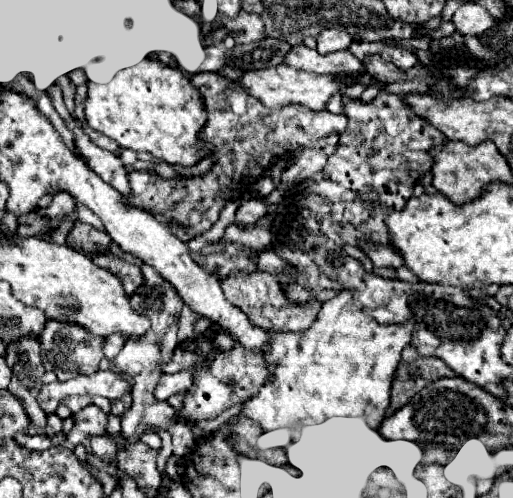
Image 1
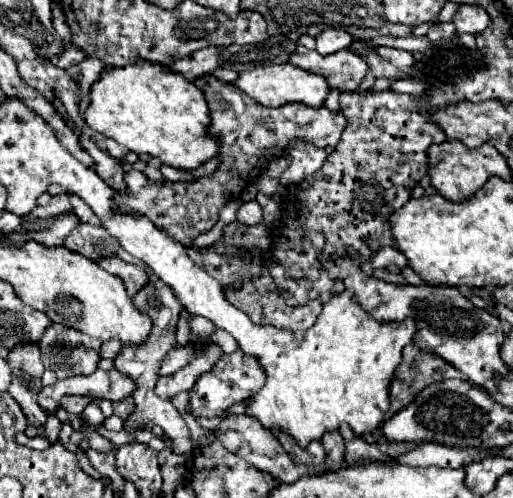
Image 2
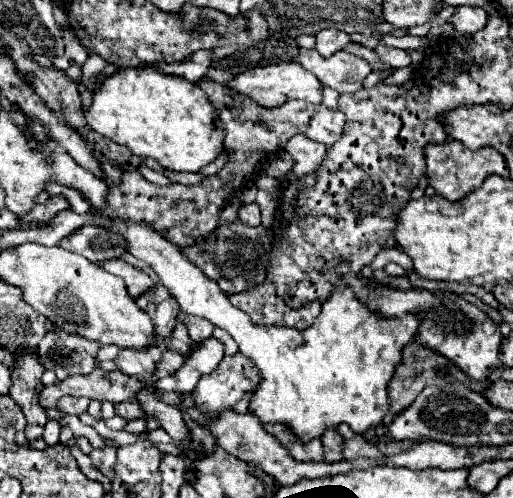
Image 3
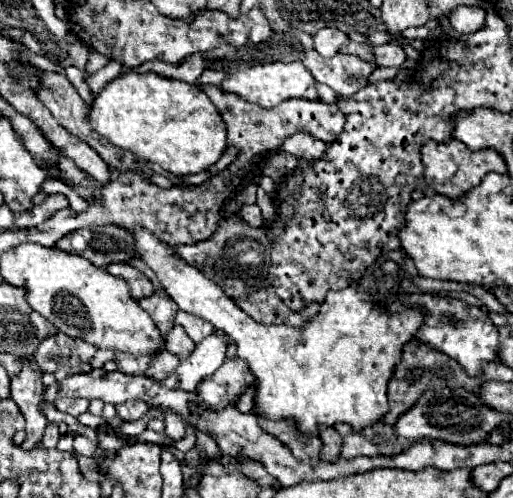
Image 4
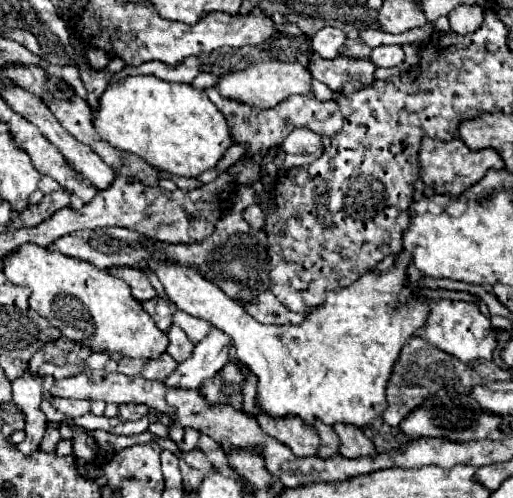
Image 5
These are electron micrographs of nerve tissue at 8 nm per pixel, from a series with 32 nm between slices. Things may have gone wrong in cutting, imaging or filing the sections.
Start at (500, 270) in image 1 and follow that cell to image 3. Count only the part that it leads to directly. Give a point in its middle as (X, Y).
(503, 232)

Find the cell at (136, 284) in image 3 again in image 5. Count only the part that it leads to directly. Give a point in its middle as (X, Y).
(140, 285)

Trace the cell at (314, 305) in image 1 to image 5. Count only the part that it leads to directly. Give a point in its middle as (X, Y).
(268, 310)

